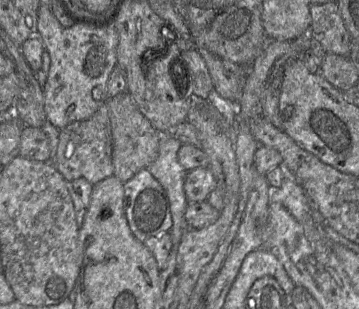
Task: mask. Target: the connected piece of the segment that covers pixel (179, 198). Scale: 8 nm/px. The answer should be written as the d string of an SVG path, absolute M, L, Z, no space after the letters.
M160 135L157 158L147 168L162 186L169 202L172 227L168 232L172 250L178 250L182 234L189 228L184 219L187 206L184 181L187 171L181 166L177 157L181 145L177 139Z

